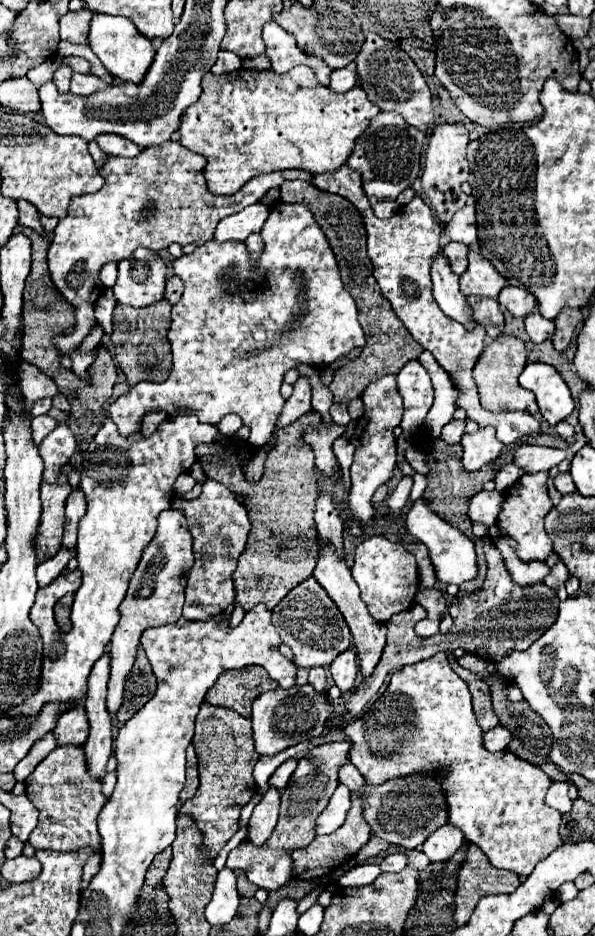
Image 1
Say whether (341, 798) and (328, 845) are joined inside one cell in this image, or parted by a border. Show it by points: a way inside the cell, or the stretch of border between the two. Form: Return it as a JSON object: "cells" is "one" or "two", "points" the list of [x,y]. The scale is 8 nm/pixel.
{"cells":"two","points":[[315,836],[333,833],[344,825],[352,808],[353,792]]}

